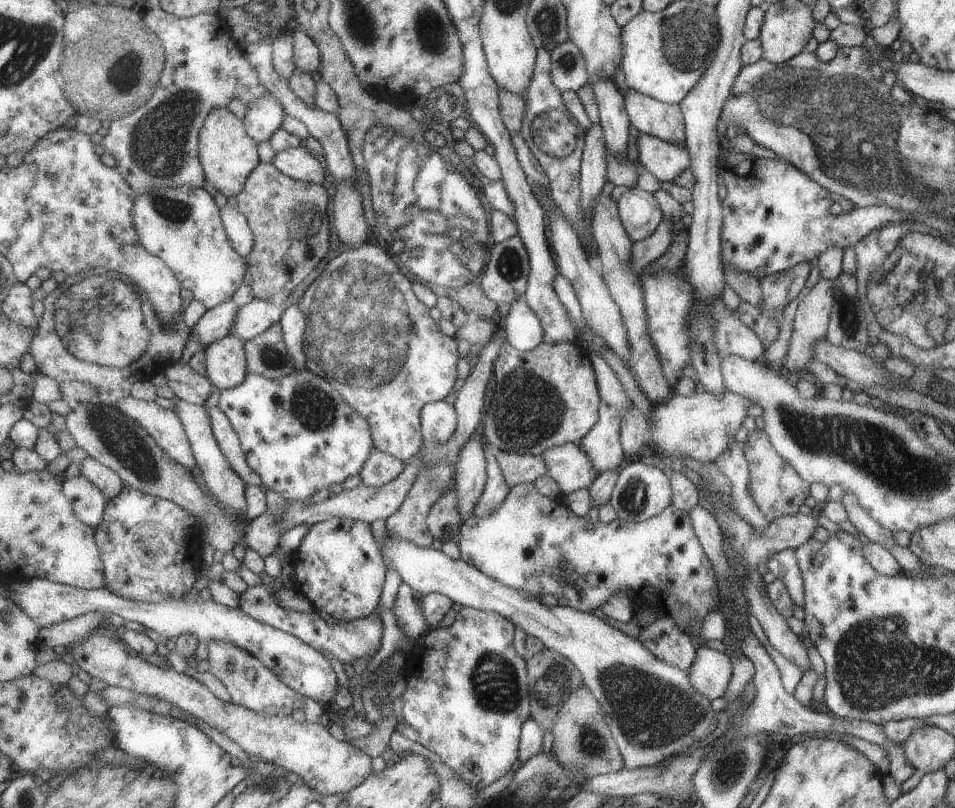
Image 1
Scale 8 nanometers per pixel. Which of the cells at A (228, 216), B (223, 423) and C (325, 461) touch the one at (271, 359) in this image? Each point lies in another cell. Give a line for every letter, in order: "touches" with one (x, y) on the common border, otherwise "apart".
A: apart
B: apart
C: touches (268, 378)

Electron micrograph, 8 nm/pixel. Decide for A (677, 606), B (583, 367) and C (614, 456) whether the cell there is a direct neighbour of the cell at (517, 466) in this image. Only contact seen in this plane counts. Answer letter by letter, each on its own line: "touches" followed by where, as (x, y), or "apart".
A: touches (520, 483)
B: touches (516, 453)
C: apart

